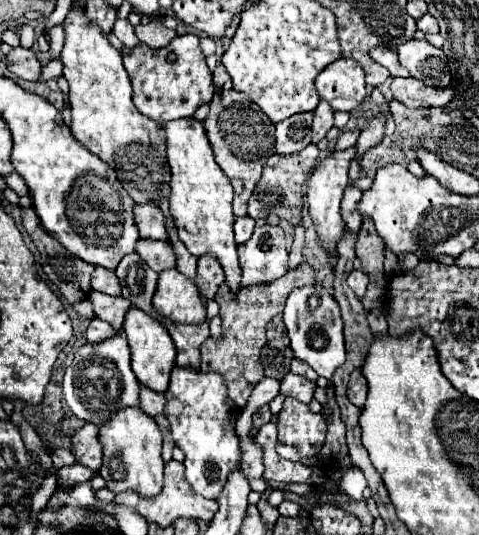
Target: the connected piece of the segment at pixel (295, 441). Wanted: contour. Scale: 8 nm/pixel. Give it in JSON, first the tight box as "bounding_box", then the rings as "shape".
{"bounding_box":[276,398,326,460],"shape":[[[286,398],[278,414],[276,452],[286,460],[302,460],[316,456],[326,442],[326,422],[314,414],[308,404]]]}

